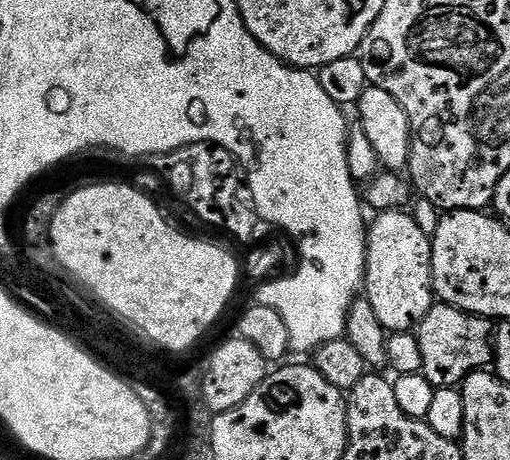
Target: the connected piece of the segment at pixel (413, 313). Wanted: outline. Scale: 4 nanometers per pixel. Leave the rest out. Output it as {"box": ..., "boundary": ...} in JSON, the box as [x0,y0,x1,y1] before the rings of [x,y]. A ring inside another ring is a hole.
{"box":[364,209,436,334],"boundary":[[[393,209],[387,213],[379,213],[369,222],[368,232],[366,235],[366,279],[364,282],[364,300],[372,303],[376,311],[376,316],[380,318],[380,323],[386,328],[387,334],[392,333],[409,333],[417,330],[419,323],[428,315],[428,311],[436,303],[436,294],[434,292],[434,276],[432,275],[432,237],[429,232],[426,233],[418,226],[418,221],[414,217],[409,217],[409,212],[401,209]]]}

